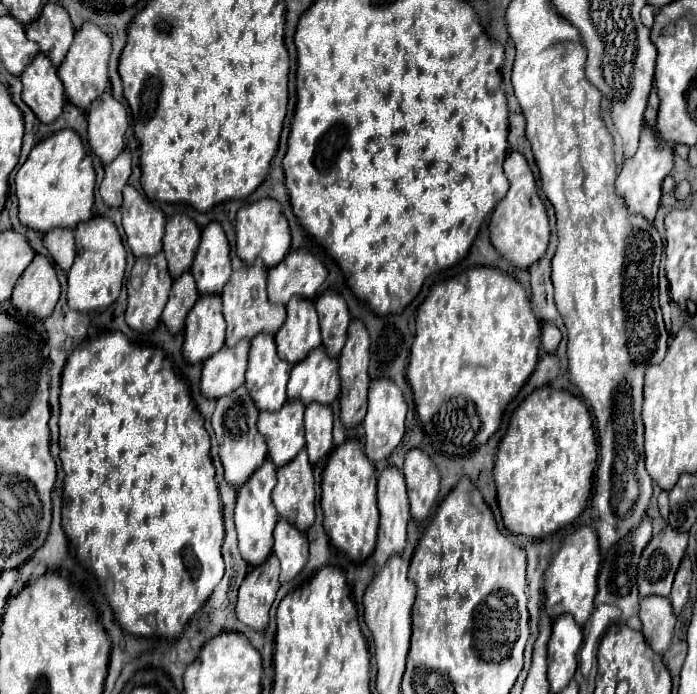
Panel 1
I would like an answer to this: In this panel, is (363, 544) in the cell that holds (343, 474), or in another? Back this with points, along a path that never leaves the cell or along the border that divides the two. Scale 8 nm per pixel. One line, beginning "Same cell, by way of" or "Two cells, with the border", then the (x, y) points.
Same cell, by way of (360, 537)

